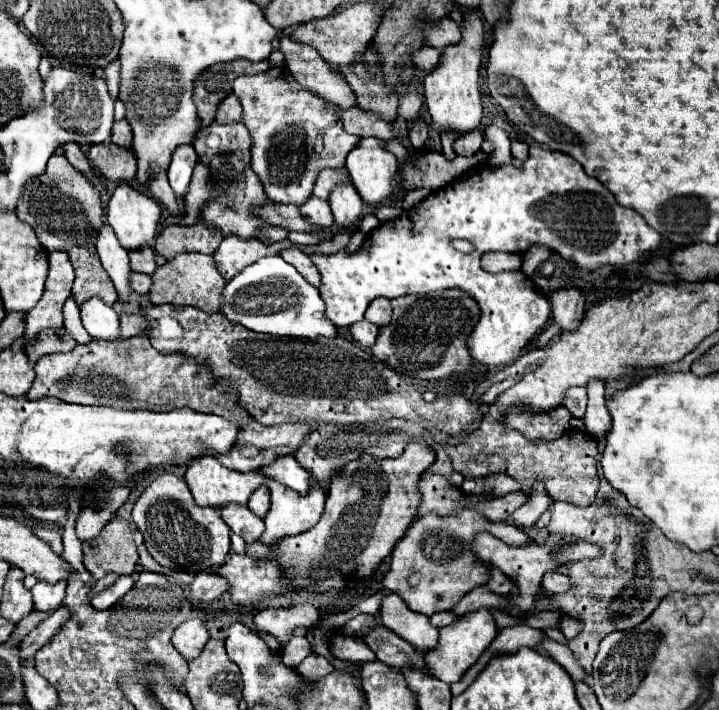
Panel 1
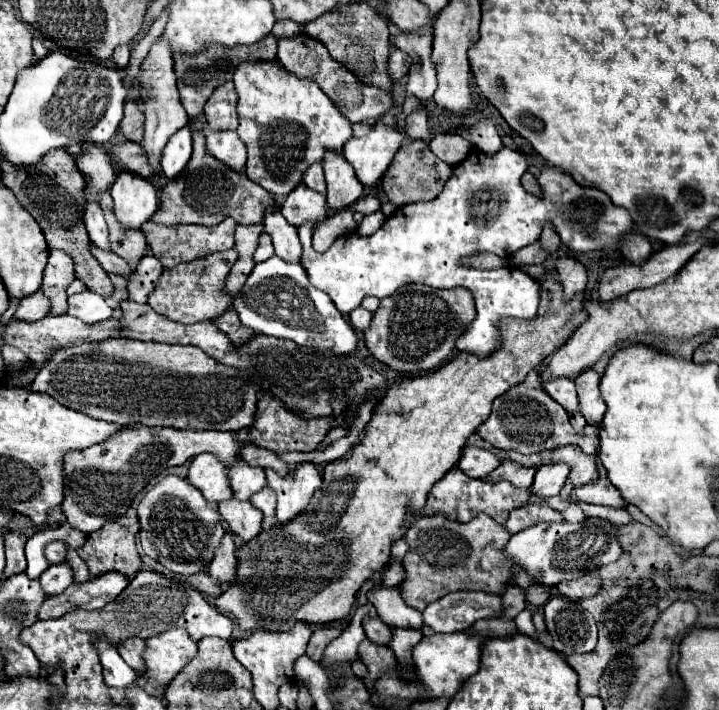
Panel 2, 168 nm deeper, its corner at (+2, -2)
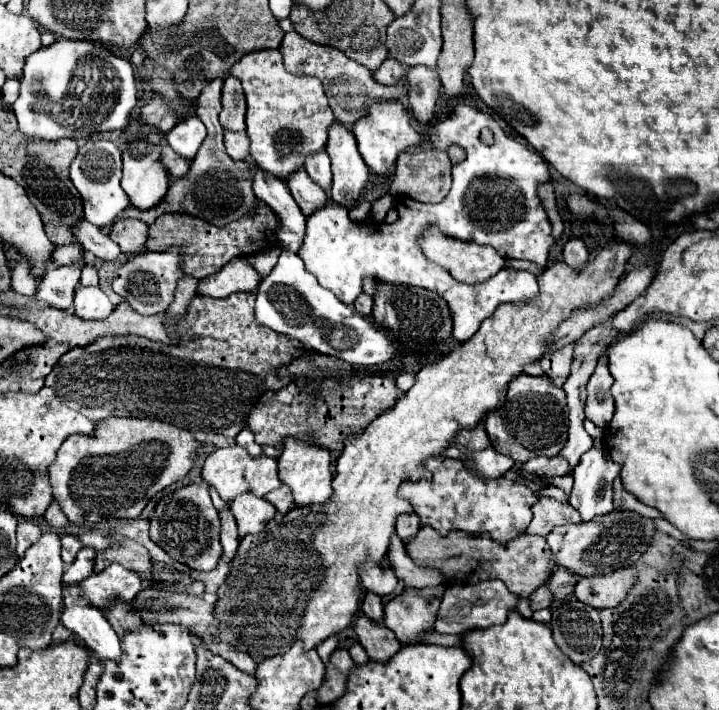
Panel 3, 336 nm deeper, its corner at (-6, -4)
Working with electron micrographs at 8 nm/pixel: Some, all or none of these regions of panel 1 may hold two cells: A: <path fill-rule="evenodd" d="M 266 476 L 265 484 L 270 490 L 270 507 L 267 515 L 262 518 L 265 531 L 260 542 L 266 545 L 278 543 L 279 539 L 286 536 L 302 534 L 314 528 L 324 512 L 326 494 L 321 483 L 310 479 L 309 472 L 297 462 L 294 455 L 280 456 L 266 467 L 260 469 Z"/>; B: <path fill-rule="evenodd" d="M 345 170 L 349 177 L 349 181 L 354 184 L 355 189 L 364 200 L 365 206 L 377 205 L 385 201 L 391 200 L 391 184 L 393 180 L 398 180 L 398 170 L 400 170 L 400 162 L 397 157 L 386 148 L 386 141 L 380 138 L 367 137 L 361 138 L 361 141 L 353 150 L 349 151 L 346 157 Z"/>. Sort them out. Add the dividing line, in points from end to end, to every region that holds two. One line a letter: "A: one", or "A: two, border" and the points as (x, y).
A: two, border (266, 478), (276, 479), (299, 494), (306, 493), (311, 480)
B: one

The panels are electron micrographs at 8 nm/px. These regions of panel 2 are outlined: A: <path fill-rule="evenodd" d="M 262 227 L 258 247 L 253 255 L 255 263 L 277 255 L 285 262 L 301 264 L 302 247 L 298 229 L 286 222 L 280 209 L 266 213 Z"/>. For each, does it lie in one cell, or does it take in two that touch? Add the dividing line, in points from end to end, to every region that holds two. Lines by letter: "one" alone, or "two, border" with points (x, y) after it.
A: two, border (263, 230), (271, 238), (274, 254)

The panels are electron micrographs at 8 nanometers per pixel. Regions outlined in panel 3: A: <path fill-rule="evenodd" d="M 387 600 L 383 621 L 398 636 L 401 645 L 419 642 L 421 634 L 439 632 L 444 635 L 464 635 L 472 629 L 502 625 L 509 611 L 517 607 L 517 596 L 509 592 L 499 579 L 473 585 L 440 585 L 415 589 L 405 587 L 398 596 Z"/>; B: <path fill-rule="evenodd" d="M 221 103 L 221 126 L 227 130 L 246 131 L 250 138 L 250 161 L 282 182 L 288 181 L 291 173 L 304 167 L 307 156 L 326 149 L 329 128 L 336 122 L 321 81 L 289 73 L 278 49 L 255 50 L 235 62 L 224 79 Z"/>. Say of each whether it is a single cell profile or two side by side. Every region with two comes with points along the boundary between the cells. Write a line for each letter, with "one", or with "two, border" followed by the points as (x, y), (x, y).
A: two, border (447, 585), (432, 625), (434, 630)
B: two, border (229, 75), (233, 75), (239, 80), (243, 90), (246, 106), (246, 130)

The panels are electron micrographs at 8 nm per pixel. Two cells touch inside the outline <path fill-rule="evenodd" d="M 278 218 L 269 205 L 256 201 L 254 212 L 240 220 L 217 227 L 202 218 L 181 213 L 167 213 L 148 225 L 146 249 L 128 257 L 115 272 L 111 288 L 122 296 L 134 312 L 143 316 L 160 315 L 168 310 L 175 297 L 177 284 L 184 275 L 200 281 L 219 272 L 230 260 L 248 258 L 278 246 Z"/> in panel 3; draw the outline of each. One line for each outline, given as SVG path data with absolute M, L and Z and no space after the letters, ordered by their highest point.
M256 201L254 212L242 216L240 220L217 227L202 218L181 213L167 213L148 225L147 250L161 252L169 247L179 246L183 250L182 268L184 275L200 281L219 272L230 260L237 257L248 258L267 249L278 246L278 218L269 205Z
M179 246L169 247L161 252L145 249L136 256L128 257L127 262L119 265L111 288L128 302L134 312L143 316L163 316L173 303L178 282L184 278L182 257L183 250Z

